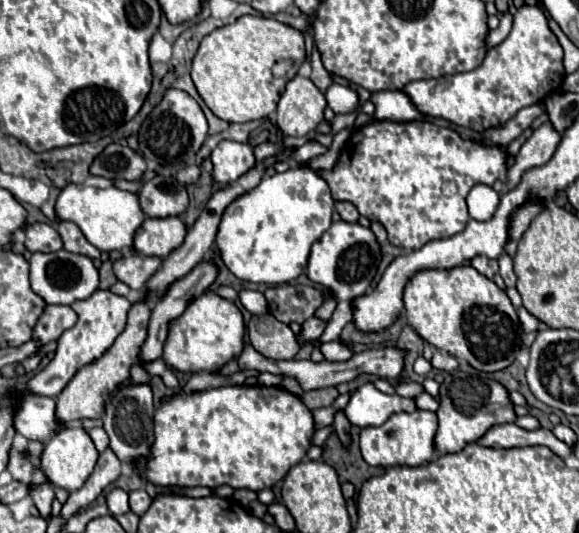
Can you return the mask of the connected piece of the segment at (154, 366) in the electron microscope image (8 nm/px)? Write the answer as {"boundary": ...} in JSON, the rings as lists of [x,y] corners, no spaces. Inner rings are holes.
{"boundary":[[[138,300],[132,304],[127,315],[126,328],[116,338],[114,346],[110,346],[110,350],[106,354],[102,354],[102,358],[98,358],[98,360],[86,364],[82,370],[78,370],[78,374],[74,374],[74,378],[68,382],[68,386],[60,392],[58,402],[56,402],[56,416],[60,422],[72,422],[72,420],[84,420],[84,418],[102,418],[104,404],[110,398],[110,394],[114,392],[114,388],[130,380],[130,366],[132,364],[144,366],[152,376],[162,376],[168,388],[178,388],[176,376],[172,374],[172,370],[162,360],[154,360],[154,362],[142,362],[140,360],[140,348],[142,348],[148,334],[150,316],[151,309],[146,300]]]}

